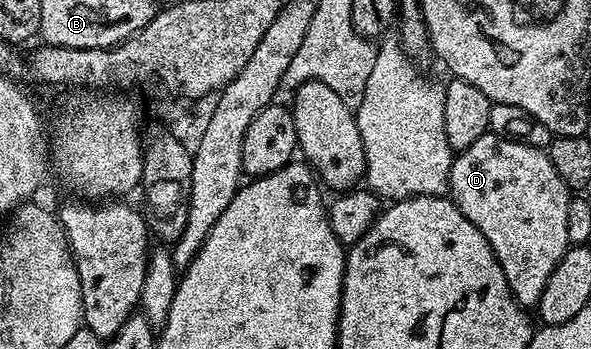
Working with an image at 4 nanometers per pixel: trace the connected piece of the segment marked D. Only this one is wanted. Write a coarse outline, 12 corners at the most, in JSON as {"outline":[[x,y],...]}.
{"outline":[[490,131],[451,163],[450,200],[538,306],[569,247],[544,150]]}

